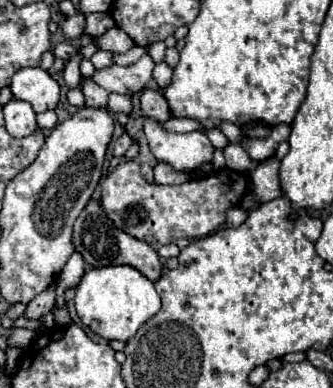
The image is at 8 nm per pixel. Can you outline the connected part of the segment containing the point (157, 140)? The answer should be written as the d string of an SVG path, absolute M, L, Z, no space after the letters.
M143 117L143 131L157 161L165 161L177 171L193 171L201 163L213 159L215 147L201 131L173 133L167 131L161 121L147 117Z

